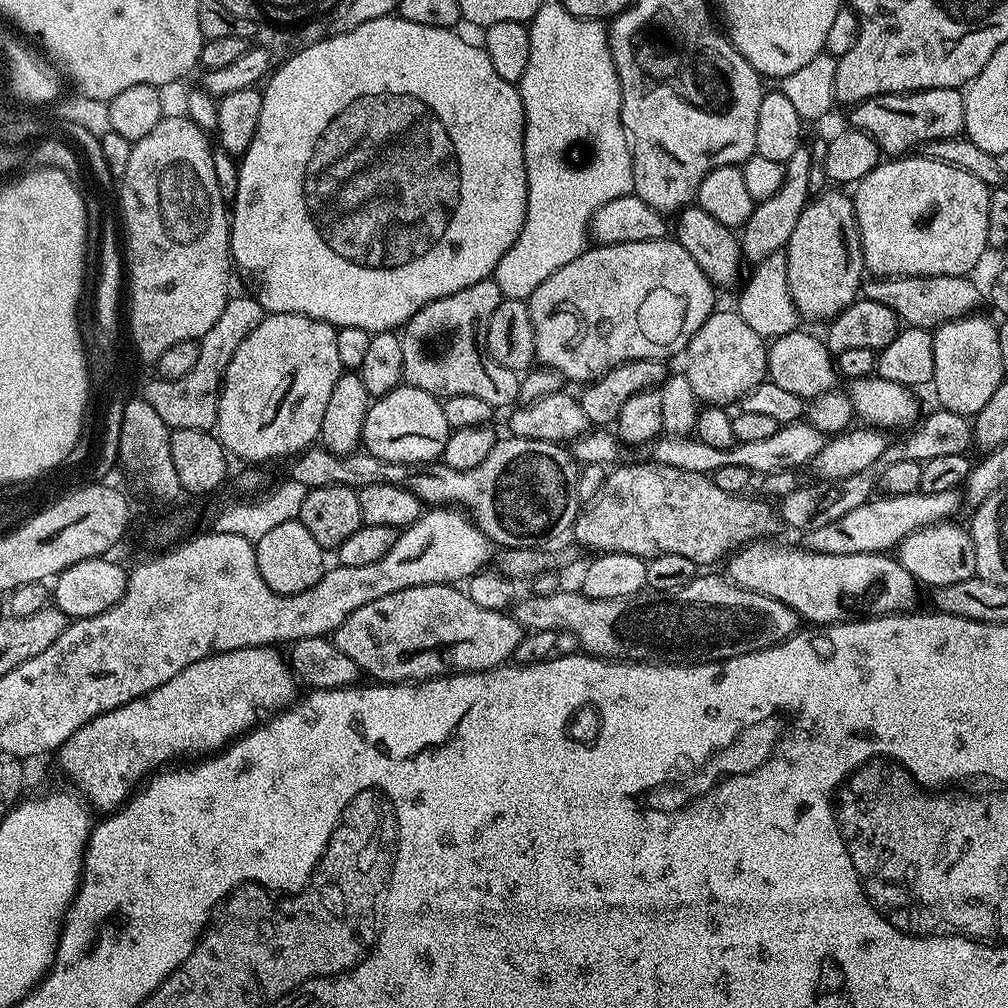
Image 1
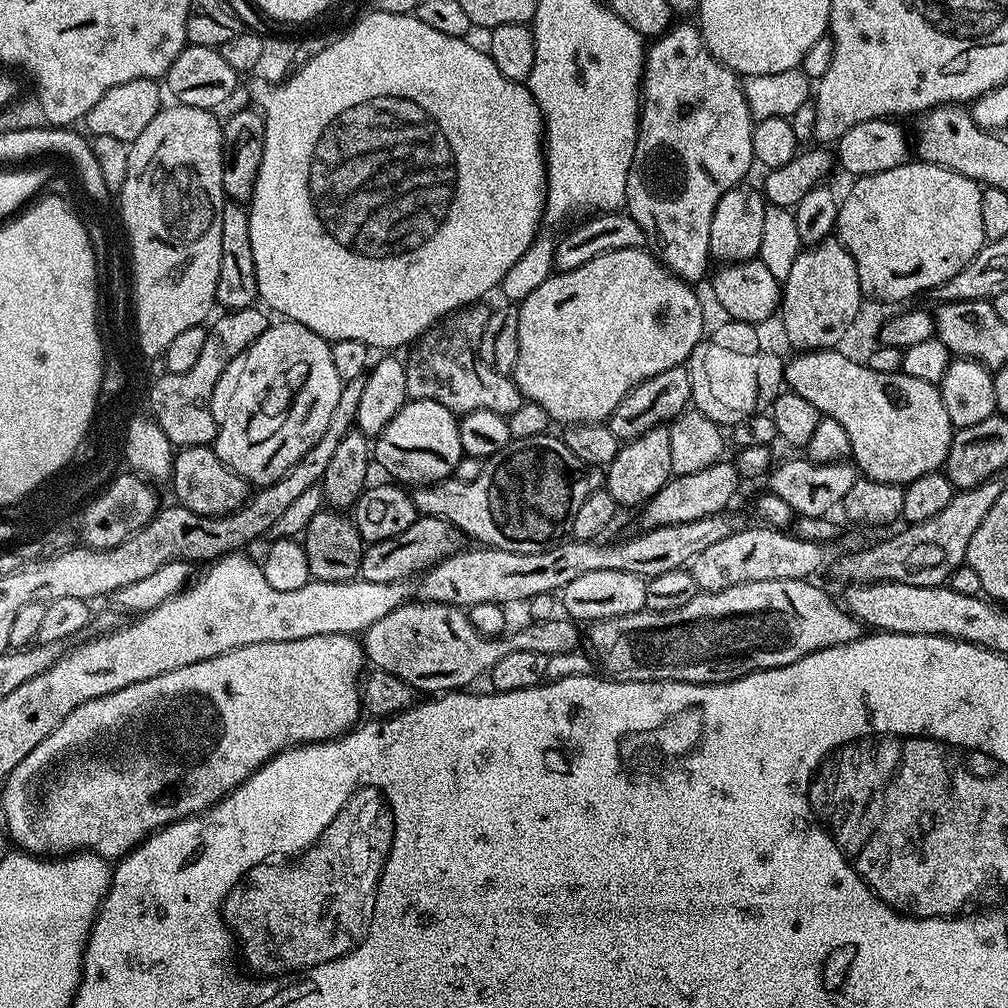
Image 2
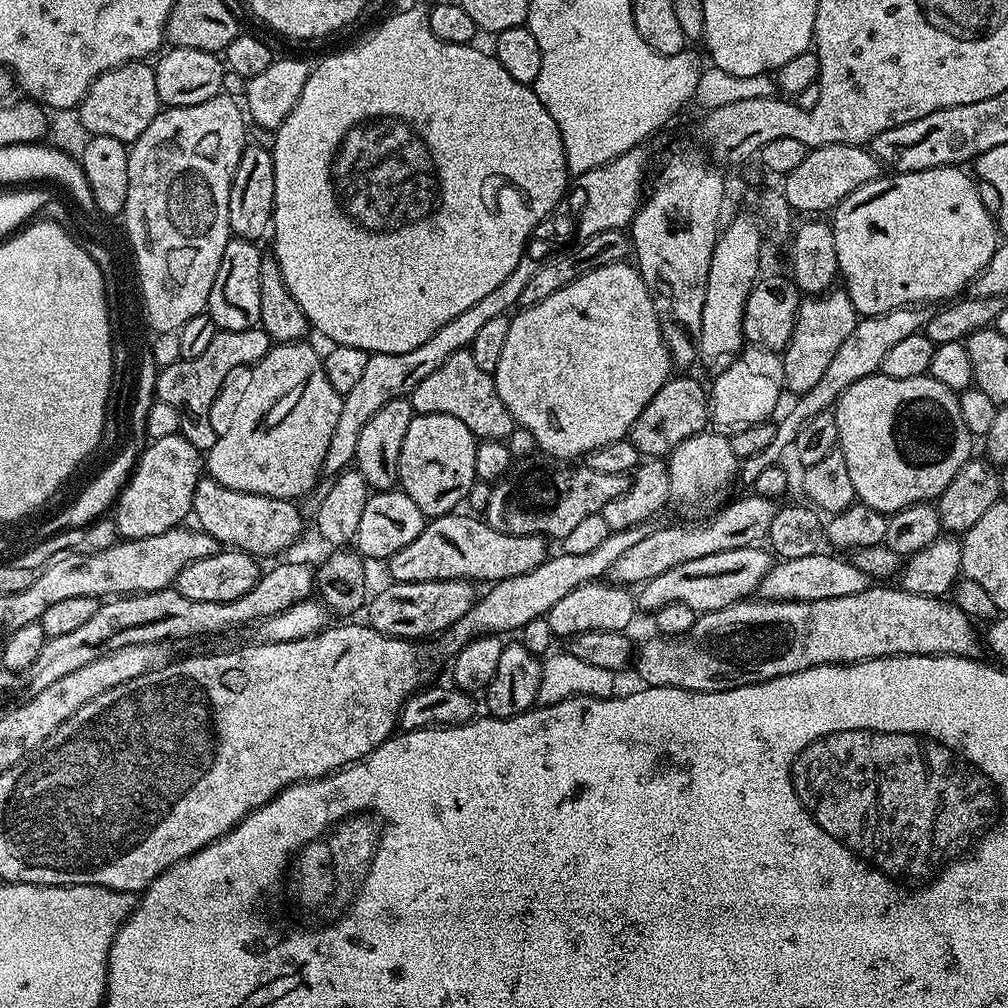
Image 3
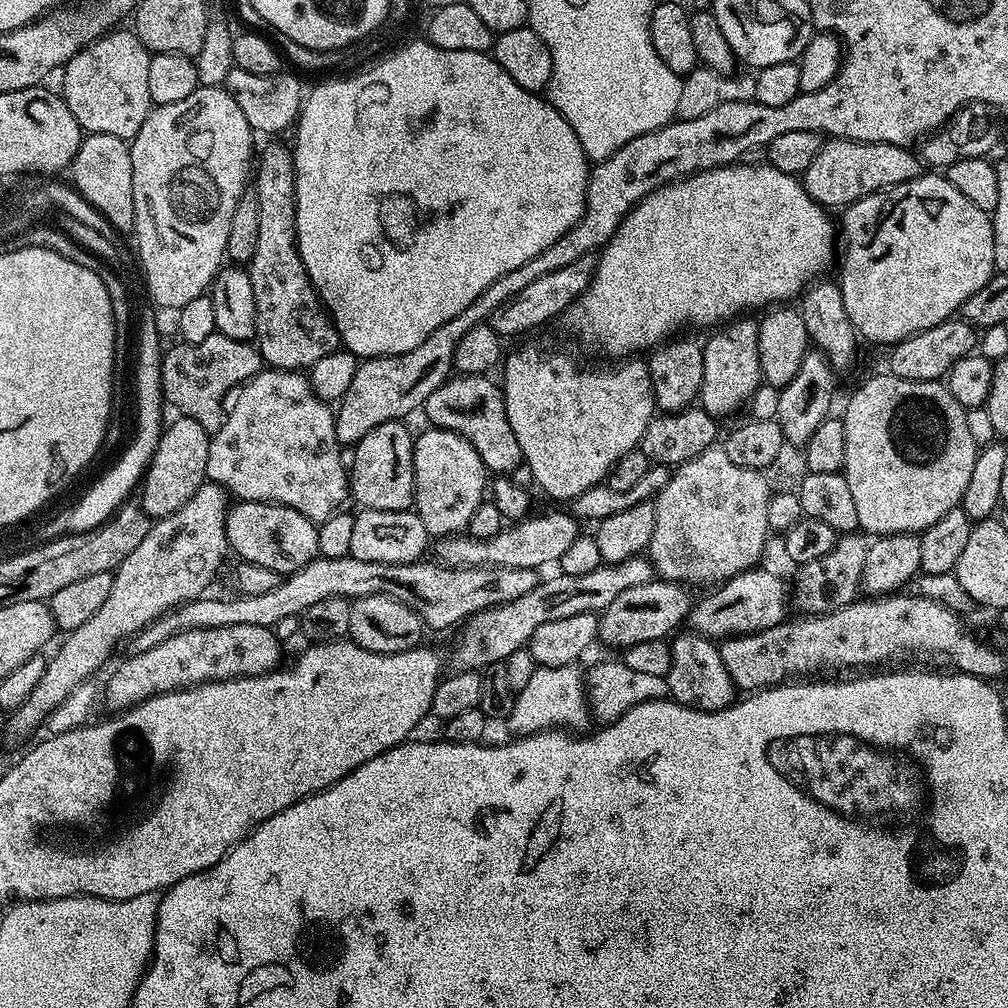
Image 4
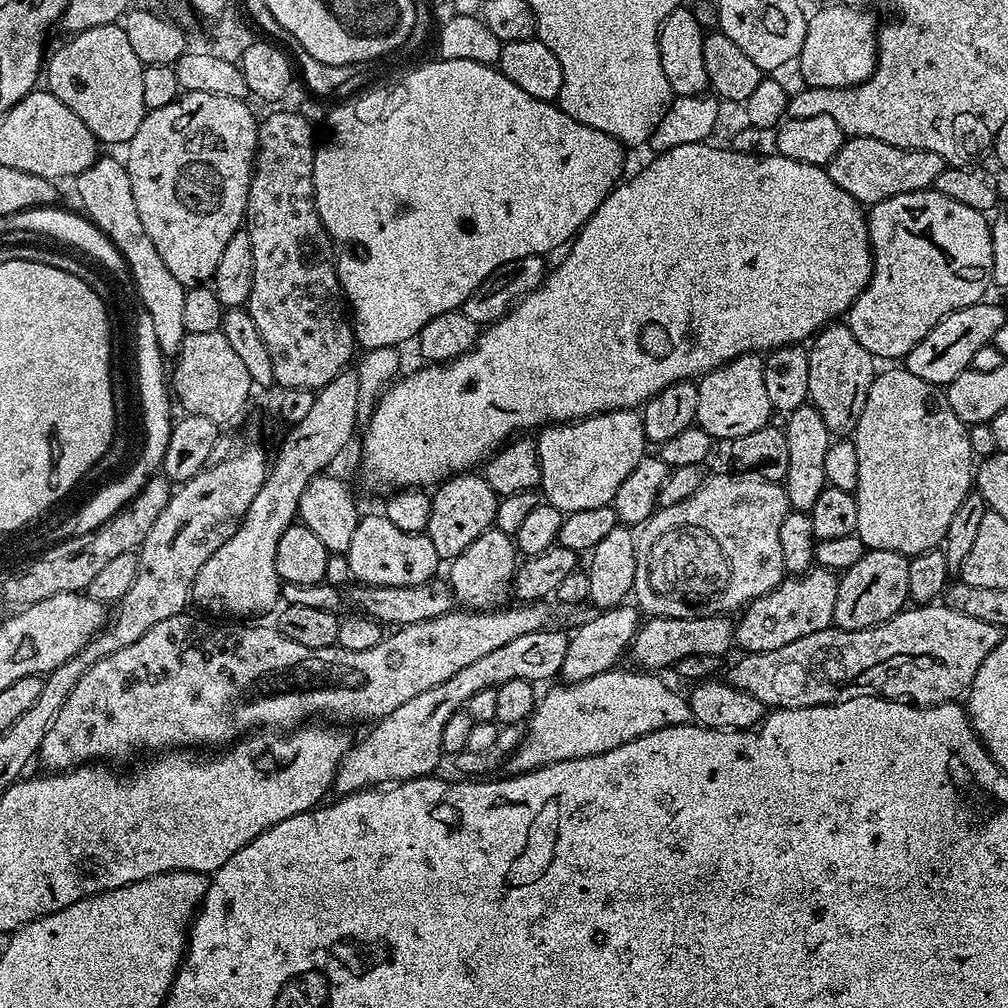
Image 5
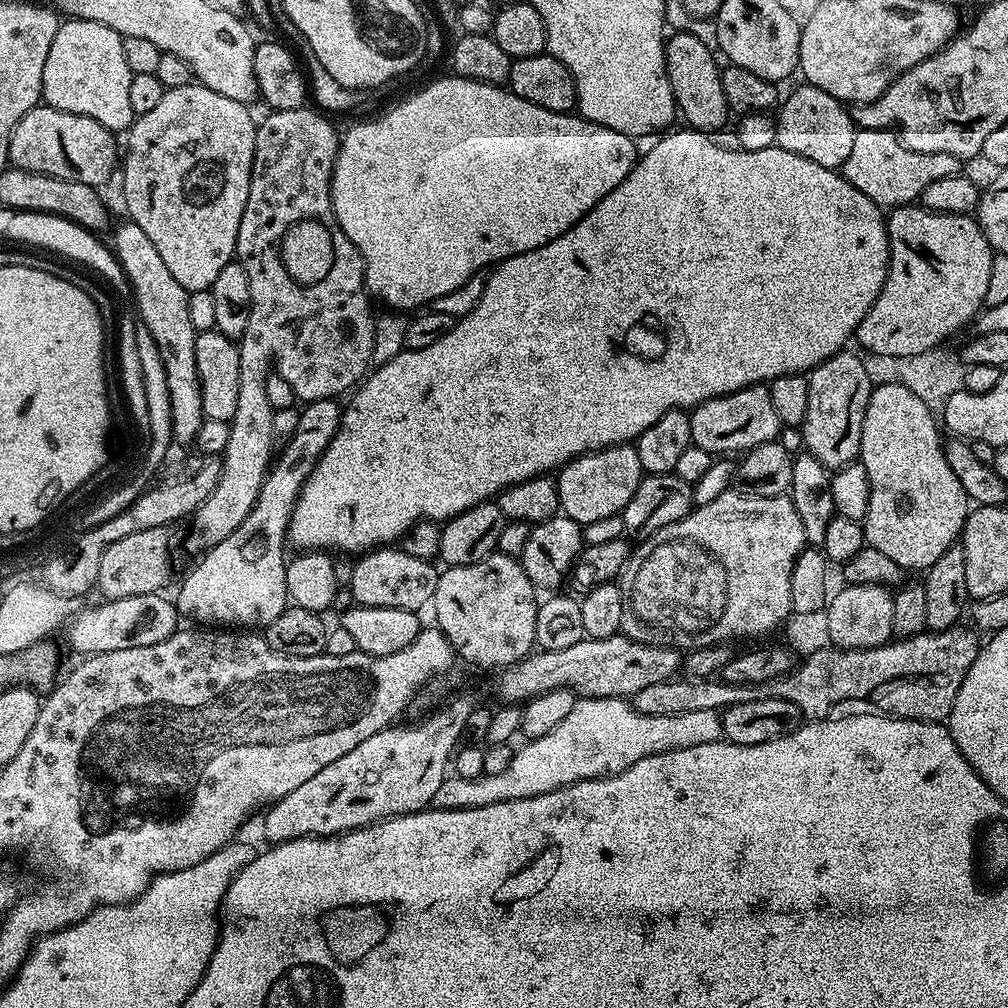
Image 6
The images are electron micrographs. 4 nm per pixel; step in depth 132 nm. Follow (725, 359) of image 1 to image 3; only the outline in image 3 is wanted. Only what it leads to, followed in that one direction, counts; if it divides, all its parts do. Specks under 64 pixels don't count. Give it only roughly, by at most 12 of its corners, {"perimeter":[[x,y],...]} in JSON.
{"perimeter":[[773,349],[737,352],[710,384],[711,423],[771,421],[786,392]]}

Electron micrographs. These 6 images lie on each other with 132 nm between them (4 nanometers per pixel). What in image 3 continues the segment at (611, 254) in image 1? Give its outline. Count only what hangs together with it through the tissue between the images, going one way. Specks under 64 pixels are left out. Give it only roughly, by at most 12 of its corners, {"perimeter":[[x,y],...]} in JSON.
{"perimeter":[[631,263],[509,319],[494,379],[541,453],[625,439],[673,366]]}

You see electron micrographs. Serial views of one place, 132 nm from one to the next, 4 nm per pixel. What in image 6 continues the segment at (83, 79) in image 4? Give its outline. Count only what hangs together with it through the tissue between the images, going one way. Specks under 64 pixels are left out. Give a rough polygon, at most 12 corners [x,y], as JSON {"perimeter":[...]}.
{"perimeter":[[65,19],[42,66],[43,103],[127,133],[124,37]]}

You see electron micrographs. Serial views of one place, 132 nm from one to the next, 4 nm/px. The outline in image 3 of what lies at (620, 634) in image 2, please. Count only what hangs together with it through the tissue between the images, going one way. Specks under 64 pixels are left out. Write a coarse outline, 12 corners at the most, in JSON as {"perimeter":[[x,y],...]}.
{"perimeter":[[899,586],[745,598],[652,634],[654,688],[725,692],[823,664],[971,656],[956,604]]}

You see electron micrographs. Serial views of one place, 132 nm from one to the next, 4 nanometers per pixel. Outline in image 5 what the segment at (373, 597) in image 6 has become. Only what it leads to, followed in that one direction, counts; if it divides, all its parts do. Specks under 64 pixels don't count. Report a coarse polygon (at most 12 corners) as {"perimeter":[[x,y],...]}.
{"perimeter":[[361,515],[352,580],[418,586],[442,567],[427,534]]}

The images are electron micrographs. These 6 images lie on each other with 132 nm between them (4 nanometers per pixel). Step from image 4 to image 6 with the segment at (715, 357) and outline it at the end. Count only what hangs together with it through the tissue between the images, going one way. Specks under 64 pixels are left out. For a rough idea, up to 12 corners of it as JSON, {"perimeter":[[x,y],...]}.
{"perimeter":[[764,384],[691,409],[692,443],[743,454],[782,425]]}

